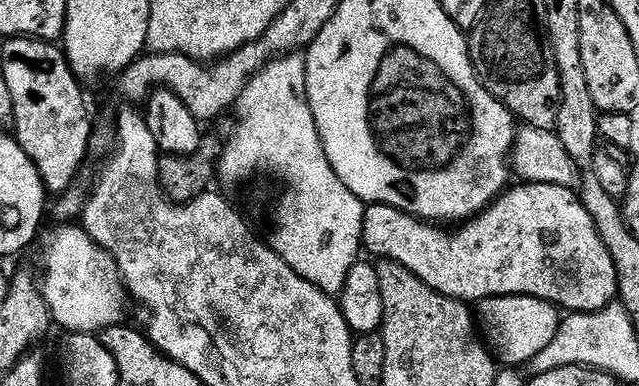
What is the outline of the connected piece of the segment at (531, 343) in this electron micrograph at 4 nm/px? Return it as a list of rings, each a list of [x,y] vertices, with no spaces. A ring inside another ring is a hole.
[[[509,294],[503,298],[486,298],[476,306],[476,326],[491,354],[503,367],[525,367],[556,336],[560,321],[559,307],[539,298]]]

